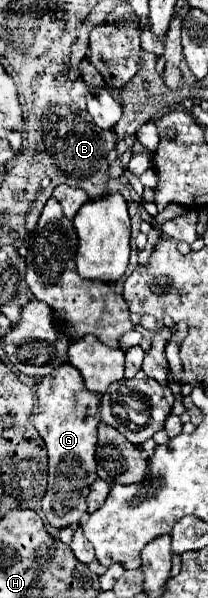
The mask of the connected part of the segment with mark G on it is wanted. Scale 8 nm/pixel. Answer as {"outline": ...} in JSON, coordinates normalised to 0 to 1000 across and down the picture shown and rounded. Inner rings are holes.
{"outline":[[[293,609],[264,622],[207,629],[207,635],[188,639],[178,649],[178,692],[159,696],[159,709],[178,716],[178,722],[197,726],[197,732],[216,736],[226,756],[236,756],[236,809],[226,809],[226,823],[197,836],[197,856],[207,866],[264,883],[322,883],[322,880],[361,880],[380,876],[380,870],[418,860],[418,823],[438,816],[438,809],[466,803],[457,796],[457,746],[466,746],[466,722],[457,716],[476,712],[466,702],[466,686],[476,686],[476,666],[447,656],[418,656],[418,649],[399,649],[399,632],[380,629],[380,619],[351,615],[341,609]]]}

